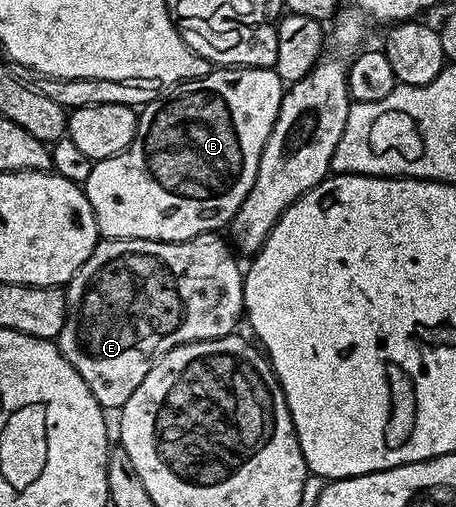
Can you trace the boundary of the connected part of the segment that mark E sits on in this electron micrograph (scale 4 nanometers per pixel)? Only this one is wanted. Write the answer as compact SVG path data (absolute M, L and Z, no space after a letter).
M205 231L201 235L178 243L164 243L158 239L101 239L91 253L91 257L87 257L87 261L83 261L83 265L75 273L75 277L71 277L71 281L64 288L65 300L67 301L67 317L55 342L61 348L63 357L67 357L67 361L77 370L79 377L83 377L87 389L91 389L91 393L97 398L102 408L110 409L109 407L114 407L114 409L120 409L124 407L127 397L131 397L131 393L135 393L135 389L139 389L143 377L147 377L147 373L153 368L157 359L163 357L171 349L175 349L184 343L227 337L238 330L237 322L240 319L242 322L245 309L245 277L243 267L237 264L238 256L235 254L234 248L226 240L225 244L220 239L221 237L216 231Z

